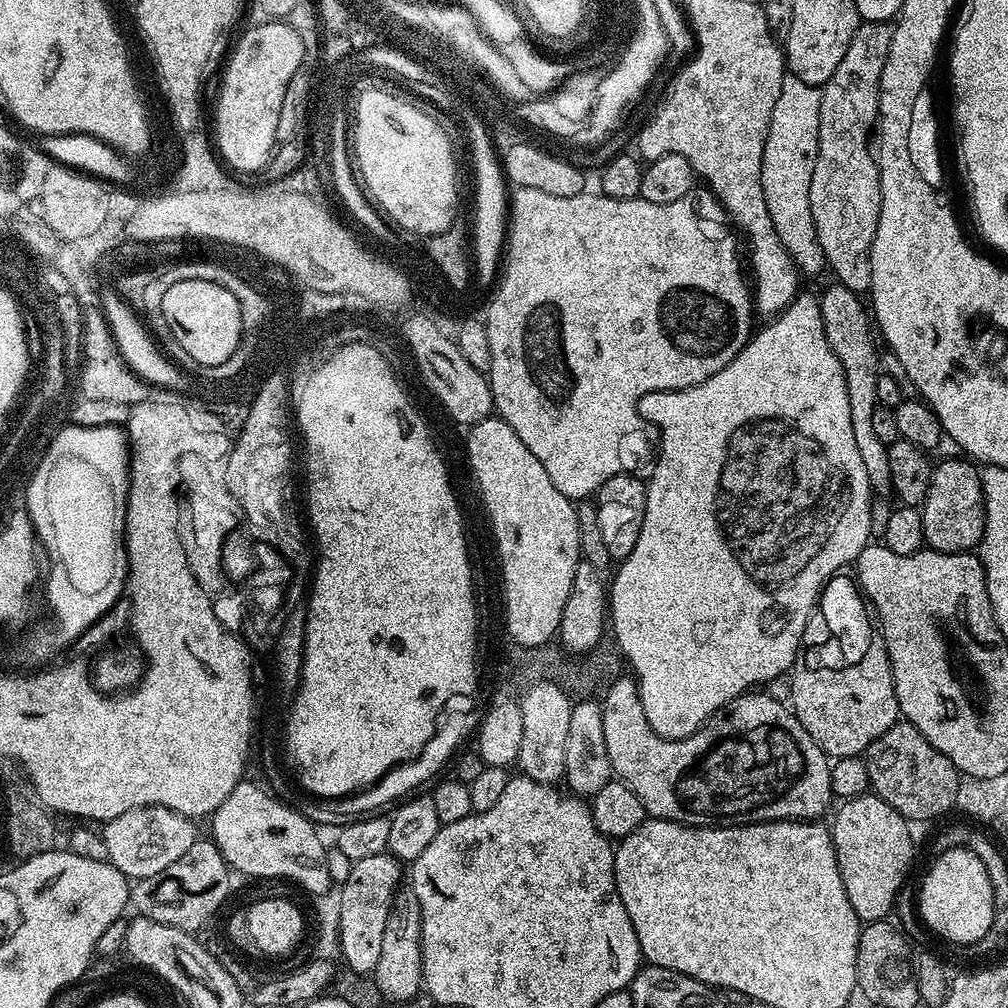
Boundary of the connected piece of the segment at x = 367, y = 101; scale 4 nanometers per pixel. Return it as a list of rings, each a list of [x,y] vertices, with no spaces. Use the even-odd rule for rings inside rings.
[[[370,89],[361,94],[358,102],[354,106],[356,112],[356,148],[354,144],[354,154],[356,150],[356,164],[360,167],[359,179],[366,189],[367,195],[378,205],[379,211],[393,225],[405,228],[408,232],[417,232],[421,238],[436,236],[439,232],[445,232],[451,228],[456,216],[456,156],[452,153],[452,144],[448,141],[449,133],[432,116],[428,116],[422,110],[415,108],[407,99],[394,92],[384,92],[382,89]]]

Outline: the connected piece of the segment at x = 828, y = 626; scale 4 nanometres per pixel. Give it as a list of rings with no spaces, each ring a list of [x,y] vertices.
[[[844,575],[831,576],[824,583],[820,599],[816,601],[816,610],[806,622],[799,652],[844,652],[846,660],[864,660],[864,656],[874,646],[874,638],[881,636],[859,583],[851,575]]]

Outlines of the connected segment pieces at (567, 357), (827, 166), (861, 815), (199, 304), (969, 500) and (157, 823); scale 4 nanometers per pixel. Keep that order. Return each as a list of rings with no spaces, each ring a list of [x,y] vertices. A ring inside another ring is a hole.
[[[516,188],[510,196],[510,219],[506,224],[506,260],[508,265],[503,265],[502,275],[499,277],[500,289],[492,296],[488,304],[488,337],[490,338],[490,370],[487,372],[488,384],[492,387],[492,403],[501,420],[505,420],[522,438],[526,450],[542,462],[546,474],[550,474],[550,482],[562,490],[568,499],[579,502],[591,497],[598,489],[608,481],[608,474],[613,474],[614,468],[626,466],[624,450],[629,442],[635,441],[636,432],[646,428],[646,422],[638,414],[636,407],[647,392],[673,392],[679,388],[689,388],[722,370],[733,358],[741,352],[750,337],[753,335],[752,316],[754,317],[754,301],[750,295],[749,285],[746,283],[746,272],[742,267],[742,256],[736,253],[736,240],[733,229],[726,223],[726,213],[720,207],[715,196],[707,190],[694,190],[686,198],[678,198],[678,202],[646,202],[642,199],[615,200],[603,194],[588,196],[581,194],[570,198],[558,198],[554,194],[545,194],[542,190],[530,190],[529,188]],[[574,396],[574,414],[566,414],[566,398],[572,400]],[[614,400],[618,402],[618,418],[622,424],[618,426],[618,432],[622,430],[624,437],[620,440],[608,442],[596,442],[594,434],[594,420],[600,414],[600,402]]]
[[[889,21],[860,23],[854,38],[850,38],[846,55],[842,57],[842,62],[838,62],[838,70],[834,70],[821,91],[821,122],[818,129],[817,162],[814,163],[814,174],[810,183],[810,211],[814,226],[817,227],[817,238],[821,243],[827,271],[832,271],[839,284],[857,294],[867,293],[872,286],[868,252],[872,249],[878,230],[882,202],[880,165],[873,140],[880,114],[880,79],[893,38],[894,27]]]
[[[875,794],[855,796],[839,806],[836,817],[830,820],[830,831],[846,898],[850,898],[850,906],[854,906],[860,921],[885,919],[912,864],[912,828],[898,810]]]
[[[201,280],[174,282],[174,286],[166,290],[166,298],[162,298],[162,314],[178,346],[182,346],[182,350],[194,358],[197,366],[210,369],[235,357],[244,327],[238,298],[234,298],[230,290],[222,290],[222,286],[214,282]]]
[[[971,459],[944,460],[932,470],[928,496],[922,505],[924,542],[936,552],[972,552],[984,539],[984,491],[980,481],[980,468]]]
[[[138,806],[134,810],[126,810],[126,814],[118,814],[118,818],[103,825],[108,860],[129,881],[150,878],[150,874],[158,874],[166,870],[166,866],[178,862],[178,858],[194,846],[198,832],[192,824],[195,823],[189,817],[162,806]]]

